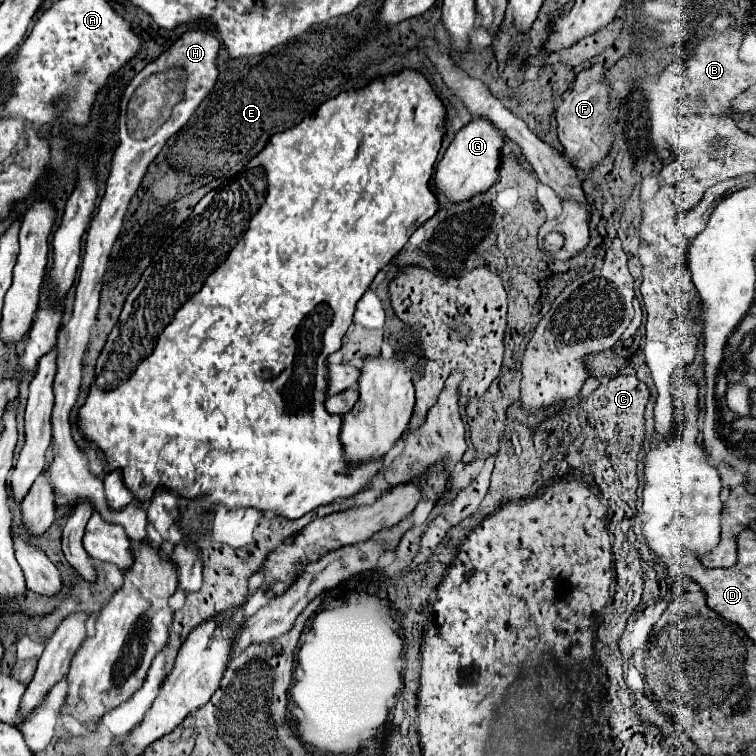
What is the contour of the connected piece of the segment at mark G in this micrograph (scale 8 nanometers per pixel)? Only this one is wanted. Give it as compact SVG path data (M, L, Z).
M472 118L464 128L456 132L452 144L444 152L434 174L436 188L442 190L450 202L464 202L470 200L474 194L488 190L498 178L504 142L506 136L494 124L490 124L490 120Z

